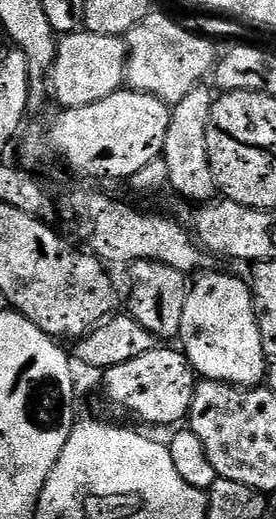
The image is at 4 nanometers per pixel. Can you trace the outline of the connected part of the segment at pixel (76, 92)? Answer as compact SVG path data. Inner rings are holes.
M86 29L66 34L57 44L57 59L51 75L51 94L53 90L58 107L61 108L95 104L126 85L125 69L128 63L129 44L124 37L99 36Z

